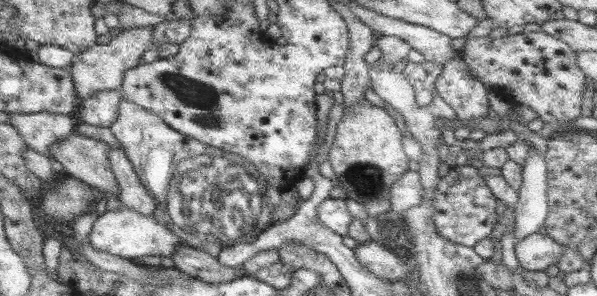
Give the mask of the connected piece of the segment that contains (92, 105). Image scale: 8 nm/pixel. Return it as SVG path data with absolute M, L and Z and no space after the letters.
M120 89L95 93L93 97L78 102L83 130L92 126L111 128L116 124L121 97L122 91Z

